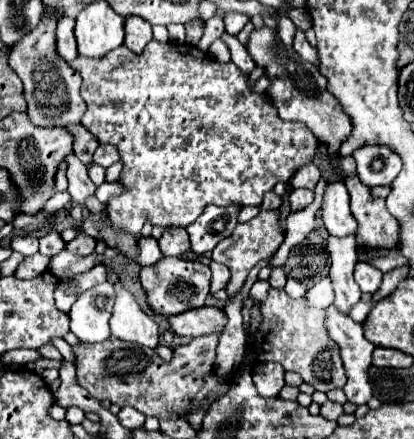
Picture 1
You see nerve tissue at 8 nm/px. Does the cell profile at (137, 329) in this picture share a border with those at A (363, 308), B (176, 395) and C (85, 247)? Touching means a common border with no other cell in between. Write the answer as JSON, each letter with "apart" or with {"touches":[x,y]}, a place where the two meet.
{"A":"apart","B":{"touches":[131,342]},"C":"apart"}

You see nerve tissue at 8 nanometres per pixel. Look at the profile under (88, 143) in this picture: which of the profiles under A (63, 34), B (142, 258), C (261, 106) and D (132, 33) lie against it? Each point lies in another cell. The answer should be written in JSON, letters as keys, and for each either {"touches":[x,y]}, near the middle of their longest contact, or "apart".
{"A":"apart","B":"apart","C":{"touches":[90,132]},"D":"apart"}

